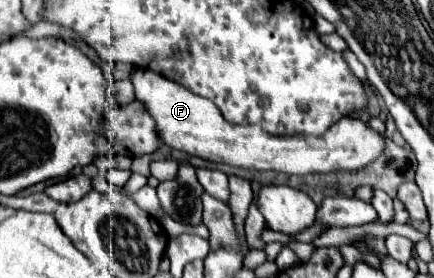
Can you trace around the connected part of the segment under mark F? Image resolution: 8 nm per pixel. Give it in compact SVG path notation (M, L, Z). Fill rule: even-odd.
M137 70L133 72L131 80L135 86L135 98L145 102L147 110L153 112L161 140L177 150L185 150L187 154L199 156L213 164L305 176L317 172L325 174L341 170L363 170L385 152L385 136L353 116L339 118L321 136L275 136L267 134L259 126L241 126L227 122L221 110L217 110L211 100L193 94L185 86L163 78L161 74Z

